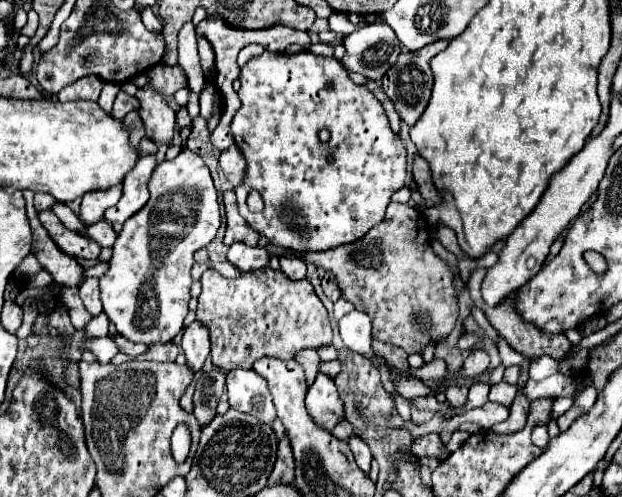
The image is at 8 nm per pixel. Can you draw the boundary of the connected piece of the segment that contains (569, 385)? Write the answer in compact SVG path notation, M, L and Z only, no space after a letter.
M556 373L556 375L546 377L540 383L530 379L526 383L524 391L526 391L526 397L530 401L534 401L534 399L540 399L540 397L554 397L554 399L556 397L568 397L568 395L572 395L576 391L576 387L578 387L576 377L566 377L566 375Z

